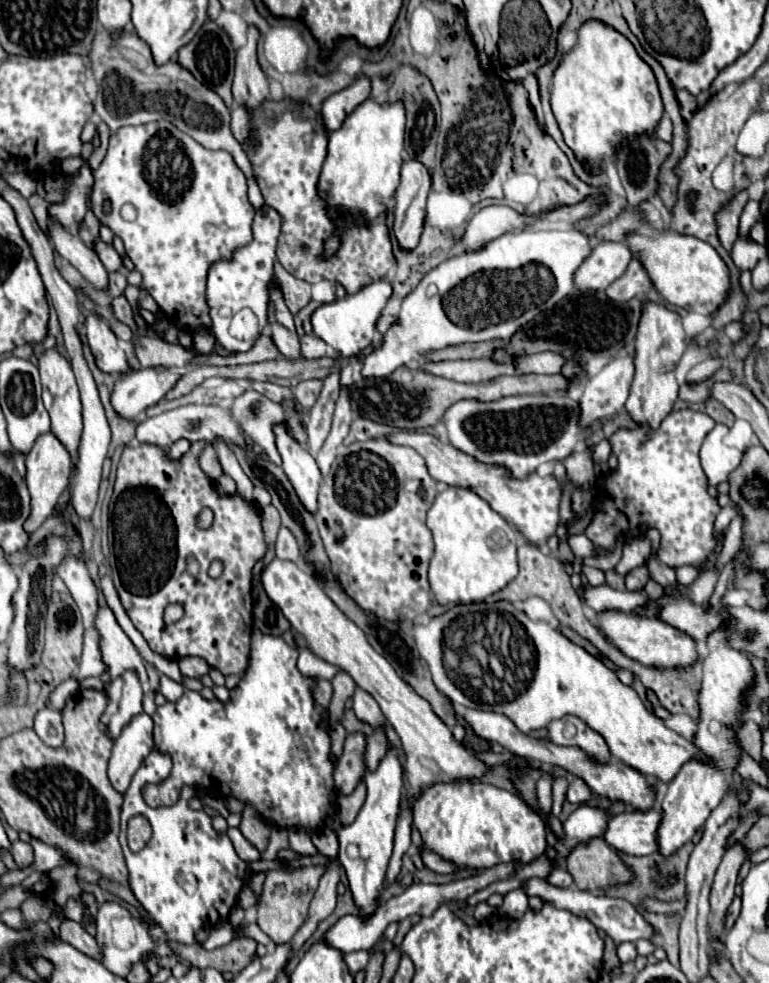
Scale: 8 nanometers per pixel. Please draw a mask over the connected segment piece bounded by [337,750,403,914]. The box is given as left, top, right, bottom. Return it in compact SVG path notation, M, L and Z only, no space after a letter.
M389 750L381 760L375 772L365 774L367 800L351 826L343 826L339 836L339 862L347 872L349 888L353 892L355 904L361 908L361 914L369 914L377 908L377 896L383 888L387 862L393 850L393 830L399 814L401 786L403 786L403 766L397 756L397 750Z

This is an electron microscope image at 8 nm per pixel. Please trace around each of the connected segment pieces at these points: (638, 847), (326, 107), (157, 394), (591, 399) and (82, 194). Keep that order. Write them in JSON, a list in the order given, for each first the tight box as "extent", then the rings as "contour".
[{"extent":[603,808,661,856],"contour":[[[651,808],[649,812],[621,812],[607,824],[607,832],[603,834],[605,842],[617,852],[629,856],[649,856],[657,850],[655,830],[661,818],[659,808]]]},{"extent":[321,76,369,132],"contour":[[[359,76],[357,82],[333,96],[329,96],[323,102],[321,108],[321,116],[323,116],[323,124],[327,128],[327,132],[335,132],[341,128],[341,124],[345,122],[345,118],[359,106],[363,104],[363,100],[369,98],[369,80],[365,76]]]},{"extent":[111,368,179,420],"contour":[[[141,368],[137,372],[129,372],[115,382],[111,392],[111,406],[113,410],[125,418],[135,420],[143,416],[143,412],[157,404],[167,390],[175,386],[179,376],[165,374],[163,378],[157,376],[163,368]]]},{"extent":[579,356,633,428],"contour":[[[627,356],[613,360],[597,376],[587,380],[579,398],[579,424],[583,428],[591,428],[595,420],[607,422],[623,410],[633,372],[633,358]]]},{"extent":[49,164,93,232],"contour":[[[83,164],[79,168],[79,172],[71,176],[71,184],[67,188],[65,202],[49,206],[49,214],[57,222],[61,222],[67,230],[77,232],[79,222],[85,216],[85,208],[87,208],[87,200],[89,200],[91,188],[93,188],[93,174],[87,168],[87,164]]]}]

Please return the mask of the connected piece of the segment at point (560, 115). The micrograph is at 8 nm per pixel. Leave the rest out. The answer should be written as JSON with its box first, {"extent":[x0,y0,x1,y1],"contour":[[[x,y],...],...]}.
{"extent":[551,22,663,168],"contour":[[[587,22],[579,28],[577,46],[555,70],[551,108],[565,144],[577,156],[591,158],[597,168],[603,168],[603,160],[615,162],[619,148],[637,136],[653,136],[663,118],[653,70],[637,56],[627,38],[601,22]]]}

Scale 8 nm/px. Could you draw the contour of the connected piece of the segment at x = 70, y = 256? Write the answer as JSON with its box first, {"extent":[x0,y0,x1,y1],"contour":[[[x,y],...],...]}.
{"extent":[47,216,107,288],"contour":[[[49,216],[47,232],[55,252],[67,262],[71,262],[87,278],[87,282],[91,282],[95,288],[107,286],[107,270],[103,268],[93,248],[87,248],[79,236],[71,236],[71,232],[63,232],[63,228],[55,228],[55,224],[51,224],[51,216]]]}

